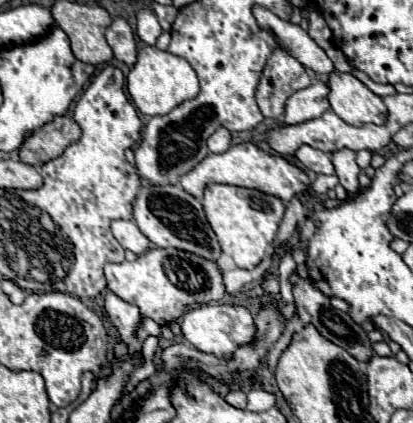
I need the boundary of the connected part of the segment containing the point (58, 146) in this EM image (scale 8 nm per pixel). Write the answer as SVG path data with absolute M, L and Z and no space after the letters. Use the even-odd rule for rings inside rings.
M59 116L35 130L19 148L19 160L31 166L43 166L61 156L65 148L81 138L81 128L69 116Z

